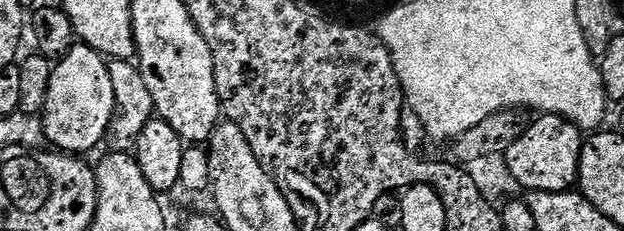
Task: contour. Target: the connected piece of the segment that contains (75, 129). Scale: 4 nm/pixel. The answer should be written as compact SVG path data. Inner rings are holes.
M74 45L56 60L50 87L47 89L43 120L45 138L54 148L66 153L85 153L97 147L109 134L109 122L115 109L115 89L111 83L111 73L106 56L101 55L93 47Z

